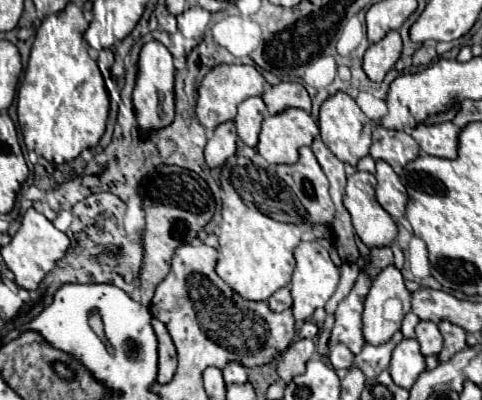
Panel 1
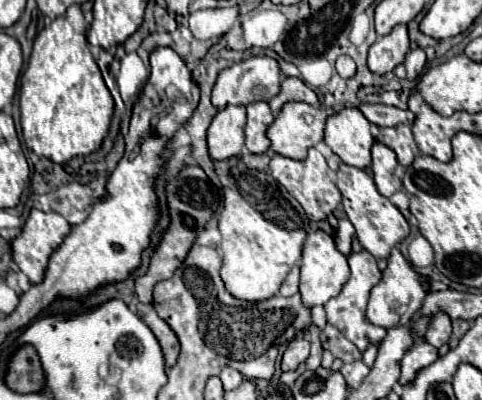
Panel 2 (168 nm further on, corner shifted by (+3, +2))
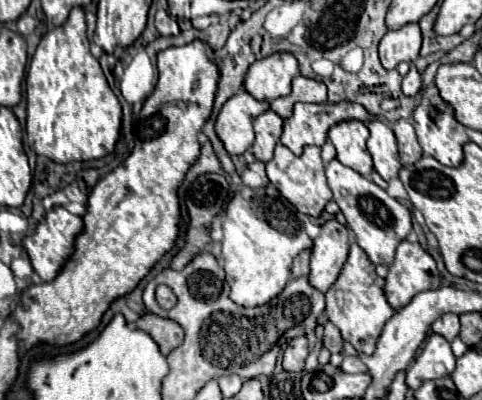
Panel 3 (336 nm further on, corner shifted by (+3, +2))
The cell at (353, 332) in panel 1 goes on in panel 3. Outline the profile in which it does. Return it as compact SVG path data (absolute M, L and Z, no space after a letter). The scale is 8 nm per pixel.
M352 243L348 261L346 261L340 277L326 291L326 315L340 329L344 341L352 343L354 349L360 353L370 355L374 351L376 339L380 337L384 323L394 313L392 307L384 299L382 287L384 287L384 279L376 275L376 267L372 265L372 261L368 261L368 255L364 253L364 249L360 249L360 245L356 245L356 243Z

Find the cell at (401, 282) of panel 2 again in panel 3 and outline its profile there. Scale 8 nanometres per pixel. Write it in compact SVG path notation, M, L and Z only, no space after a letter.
M402 241L396 249L396 259L388 267L384 297L392 309L408 305L408 301L422 291L440 287L440 273L434 259L418 245Z

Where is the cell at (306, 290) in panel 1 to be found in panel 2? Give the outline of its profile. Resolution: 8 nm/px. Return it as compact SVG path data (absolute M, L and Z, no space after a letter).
M322 229L312 231L306 239L304 251L302 251L302 263L300 263L300 295L304 305L314 307L314 305L324 305L328 299L336 297L340 289L344 287L344 281L348 281L348 259L336 249L334 237L324 233Z

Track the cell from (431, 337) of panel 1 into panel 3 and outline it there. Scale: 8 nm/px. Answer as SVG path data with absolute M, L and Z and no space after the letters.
M444 313L440 319L432 323L432 331L442 335L446 341L452 341L460 331L460 321L456 313Z

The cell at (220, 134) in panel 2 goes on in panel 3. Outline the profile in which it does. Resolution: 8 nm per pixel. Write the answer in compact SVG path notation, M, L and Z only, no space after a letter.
M246 91L236 93L236 97L230 97L222 105L216 119L216 135L230 155L242 155L252 145L252 123L268 107L270 105L266 101L256 101Z

